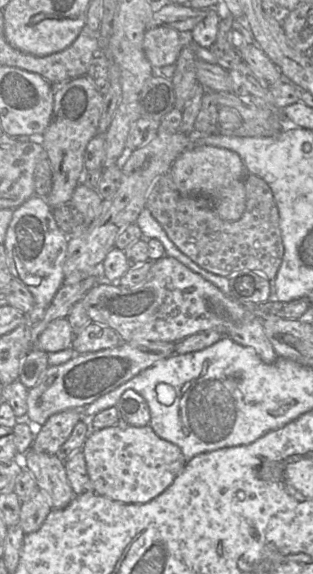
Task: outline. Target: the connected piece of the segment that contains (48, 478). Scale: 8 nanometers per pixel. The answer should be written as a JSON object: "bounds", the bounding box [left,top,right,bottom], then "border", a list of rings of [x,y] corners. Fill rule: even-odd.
{"bounds":[20,449,75,510],"border":[[[29,449],[20,456],[24,467],[34,476],[38,488],[46,493],[53,510],[62,510],[75,498],[64,463],[56,455]]]}

